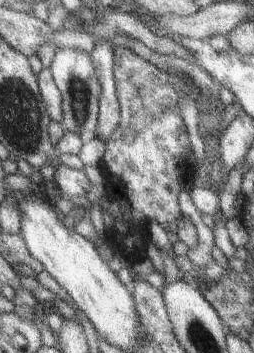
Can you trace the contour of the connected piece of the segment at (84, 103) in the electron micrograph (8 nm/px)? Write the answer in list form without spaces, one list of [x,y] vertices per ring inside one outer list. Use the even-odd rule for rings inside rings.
[[[56,48],[48,68],[54,86],[60,91],[62,110],[59,123],[61,127],[65,132],[76,133],[83,143],[89,142],[96,137],[95,126],[100,90],[90,53],[69,48]]]

